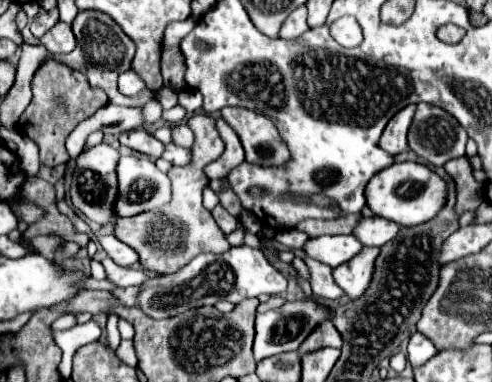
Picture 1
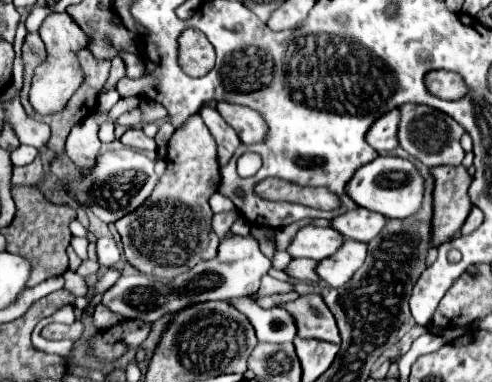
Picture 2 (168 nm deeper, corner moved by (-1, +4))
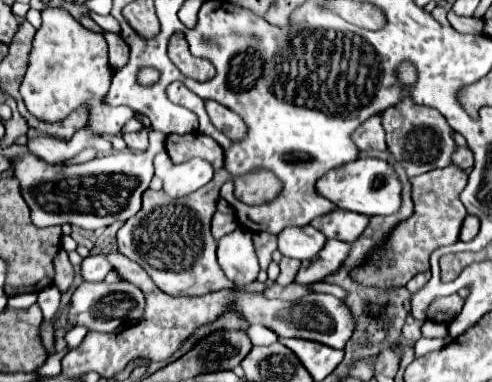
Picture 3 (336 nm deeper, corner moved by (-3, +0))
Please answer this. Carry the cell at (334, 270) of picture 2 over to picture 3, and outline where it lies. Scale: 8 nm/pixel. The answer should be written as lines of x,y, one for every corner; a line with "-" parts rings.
330,239
324,245
324,249
318,253
316,259
302,265
302,269
296,275
296,283
310,285
310,283
324,281
326,277
338,273
338,269
346,261
348,253
350,253
350,245
344,245
344,241

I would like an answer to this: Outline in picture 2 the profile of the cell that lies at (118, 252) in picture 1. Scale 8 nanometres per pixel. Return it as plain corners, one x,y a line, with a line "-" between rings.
100,237
96,241
96,255
98,255
98,265
114,267
118,263
118,257
120,257
116,241
112,237

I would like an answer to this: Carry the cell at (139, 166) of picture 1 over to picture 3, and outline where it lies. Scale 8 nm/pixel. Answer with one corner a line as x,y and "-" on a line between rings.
120,151
106,157
96,157
82,165
48,165
34,155
24,155
14,161
14,177
22,185
22,195
32,211
32,223
36,227
50,225
78,225
82,229
102,229
116,221
128,221
140,211
142,193
148,189
154,177
154,151
132,153

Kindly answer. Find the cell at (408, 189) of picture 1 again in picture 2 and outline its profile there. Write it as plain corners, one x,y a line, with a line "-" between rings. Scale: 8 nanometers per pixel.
376,157
374,161
362,165
354,177
346,183
346,195
364,209
376,211
384,217
410,217
412,213
418,211
418,205
422,203
422,191
424,191
424,183
422,177
418,173
418,169
400,157

